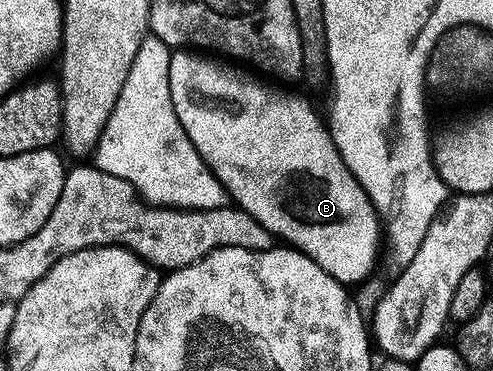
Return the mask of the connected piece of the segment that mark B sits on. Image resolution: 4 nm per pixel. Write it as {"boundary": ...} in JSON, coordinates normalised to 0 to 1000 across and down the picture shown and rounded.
{"boundary":[[[359,132],[345,154],[345,251],[347,278],[355,305],[361,310],[363,334],[377,350],[379,369],[387,375],[389,391],[402,404],[404,423],[412,429],[436,477],[456,501],[465,518],[467,539],[489,566],[509,574],[533,617],[542,617],[572,658],[584,660],[596,677],[613,677],[647,725],[655,725],[680,757],[694,768],[708,763],[732,763],[757,730],[757,695],[765,687],[765,674],[777,666],[777,604],[765,577],[765,561],[748,539],[748,523],[728,499],[728,488],[704,456],[680,380],[667,367],[667,348],[657,318],[643,313],[643,299],[619,267],[609,267],[602,256],[592,256],[586,245],[546,245],[538,224],[519,224],[505,202],[495,202],[489,191],[479,191],[475,173],[465,164],[450,164],[440,154],[426,154],[416,143],[402,143],[391,132]]]}

